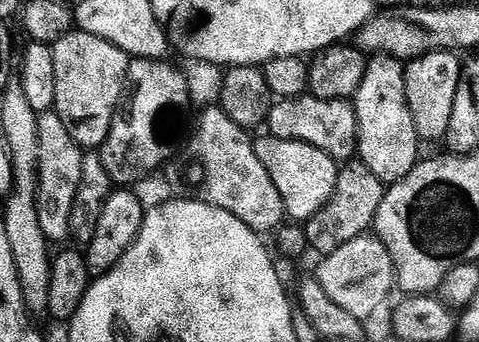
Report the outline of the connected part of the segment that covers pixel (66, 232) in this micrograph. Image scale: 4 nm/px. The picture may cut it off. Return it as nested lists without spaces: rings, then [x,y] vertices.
[[[54,110],[45,112],[37,121],[37,161],[39,162],[39,200],[37,217],[41,217],[41,233],[45,233],[48,244],[63,243],[72,238],[71,214],[77,201],[77,189],[81,185],[81,165],[84,148],[69,137],[65,121]]]

